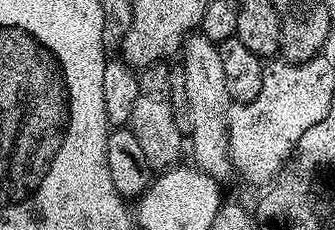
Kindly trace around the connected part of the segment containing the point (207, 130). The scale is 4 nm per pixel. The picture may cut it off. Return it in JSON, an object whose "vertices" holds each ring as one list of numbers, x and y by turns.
{"vertices":[[192,33,187,36,181,48,181,65,185,69,185,90,189,97,189,117,191,118,191,134,189,136,189,151,195,154,194,166,211,175,216,181,223,181,227,174,232,174,231,149,227,140,227,113,233,106,229,97,229,89,225,89,225,72,221,65,221,53,218,46,209,41,202,33]]}

